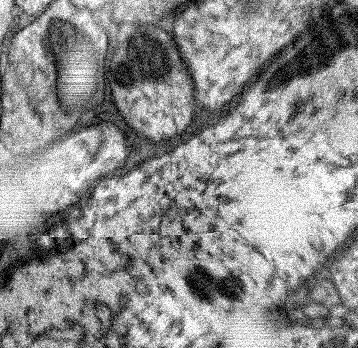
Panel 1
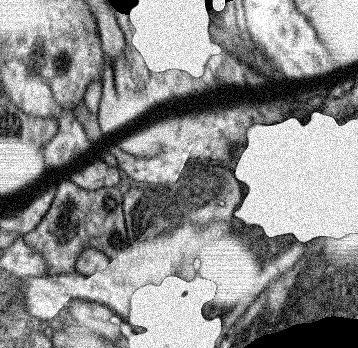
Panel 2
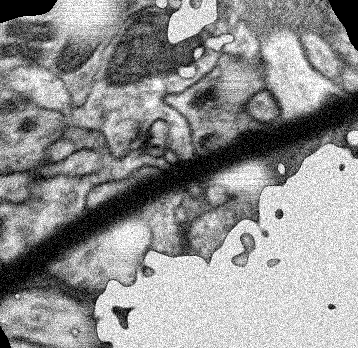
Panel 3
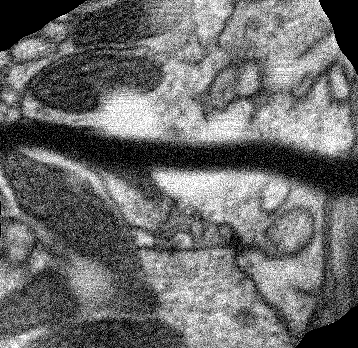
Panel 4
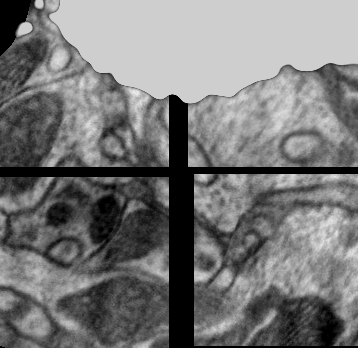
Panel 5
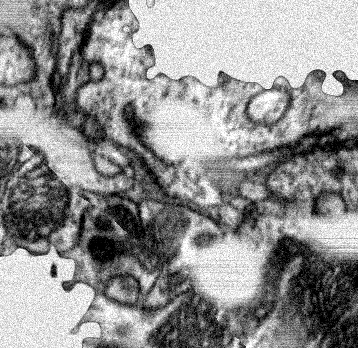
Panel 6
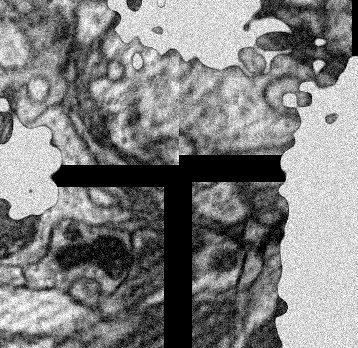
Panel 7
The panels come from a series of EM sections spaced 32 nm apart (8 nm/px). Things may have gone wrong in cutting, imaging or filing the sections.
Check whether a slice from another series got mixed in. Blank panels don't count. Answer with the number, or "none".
1

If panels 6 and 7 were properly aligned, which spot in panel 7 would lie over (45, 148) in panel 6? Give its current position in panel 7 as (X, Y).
(57, 137)

